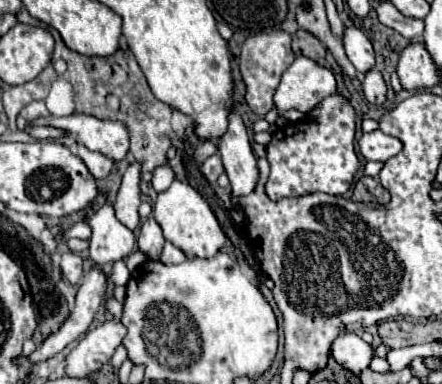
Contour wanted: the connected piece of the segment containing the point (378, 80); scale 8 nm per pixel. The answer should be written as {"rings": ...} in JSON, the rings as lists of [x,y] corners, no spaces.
{"rings":[[[371,69],[365,73],[365,79],[363,79],[363,93],[365,93],[365,99],[373,105],[383,105],[385,101],[385,93],[387,93],[387,85],[383,81],[383,75],[377,71],[377,69]]]}

